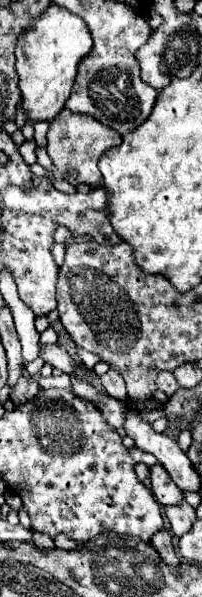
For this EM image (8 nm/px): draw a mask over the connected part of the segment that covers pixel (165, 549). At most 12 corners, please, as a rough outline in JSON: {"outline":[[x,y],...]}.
{"outline":[[167,530],[153,536],[151,546],[177,572],[180,558],[173,550],[173,538]]}

